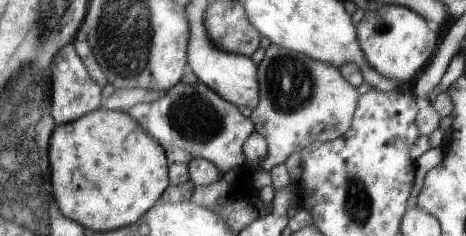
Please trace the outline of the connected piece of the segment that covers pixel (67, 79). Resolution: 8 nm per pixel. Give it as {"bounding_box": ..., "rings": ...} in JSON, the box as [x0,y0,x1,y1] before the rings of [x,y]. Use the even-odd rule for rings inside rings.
{"bounding_box":[51,43,102,124],"rings":[[[75,43],[66,44],[55,55],[51,65],[53,73],[52,115],[58,124],[65,124],[80,119],[83,115],[100,108],[102,86],[91,76],[87,65],[76,51]]]}

